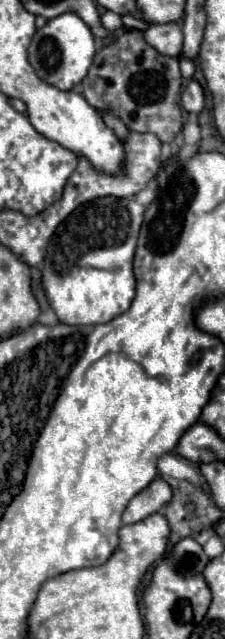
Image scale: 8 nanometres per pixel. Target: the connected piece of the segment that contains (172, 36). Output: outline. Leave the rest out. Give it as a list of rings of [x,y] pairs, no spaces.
[[[178,23],[150,25],[142,33],[144,33],[144,39],[148,39],[148,43],[152,43],[152,47],[156,47],[156,51],[160,51],[162,55],[172,55],[172,57],[180,55],[184,35]]]

